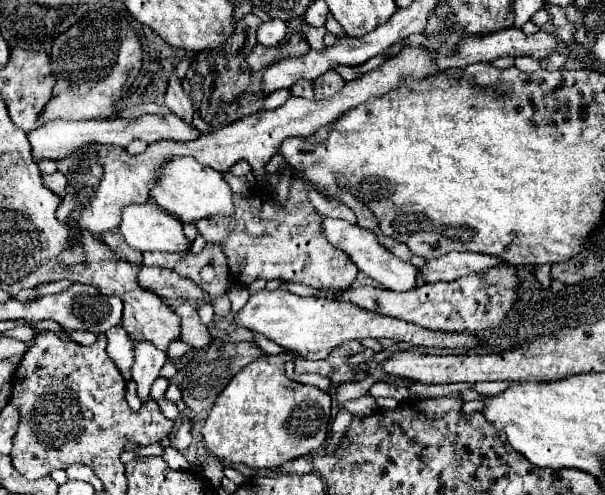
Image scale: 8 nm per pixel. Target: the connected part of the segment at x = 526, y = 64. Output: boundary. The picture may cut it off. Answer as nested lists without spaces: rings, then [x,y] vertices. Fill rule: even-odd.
[[[520,56],[515,58],[515,66],[523,72],[532,73],[540,68],[540,63],[529,56]]]

